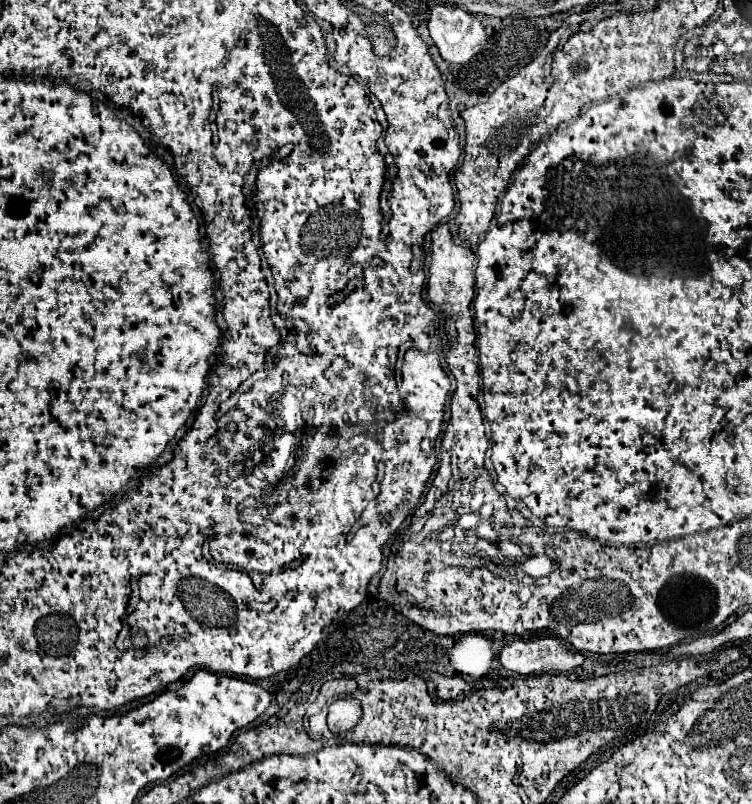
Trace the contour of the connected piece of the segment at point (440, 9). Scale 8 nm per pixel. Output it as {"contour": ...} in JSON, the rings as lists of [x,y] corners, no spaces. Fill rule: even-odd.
{"contour":[[[432,6],[428,30],[440,56],[452,64],[466,64],[486,46],[482,20],[460,6]]]}

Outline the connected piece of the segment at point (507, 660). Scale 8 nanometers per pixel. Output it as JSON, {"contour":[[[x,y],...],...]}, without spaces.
{"contour":[[[548,636],[540,640],[516,640],[506,644],[500,652],[500,664],[516,674],[556,674],[570,672],[582,666],[584,656],[580,652],[570,650],[560,640]]]}

